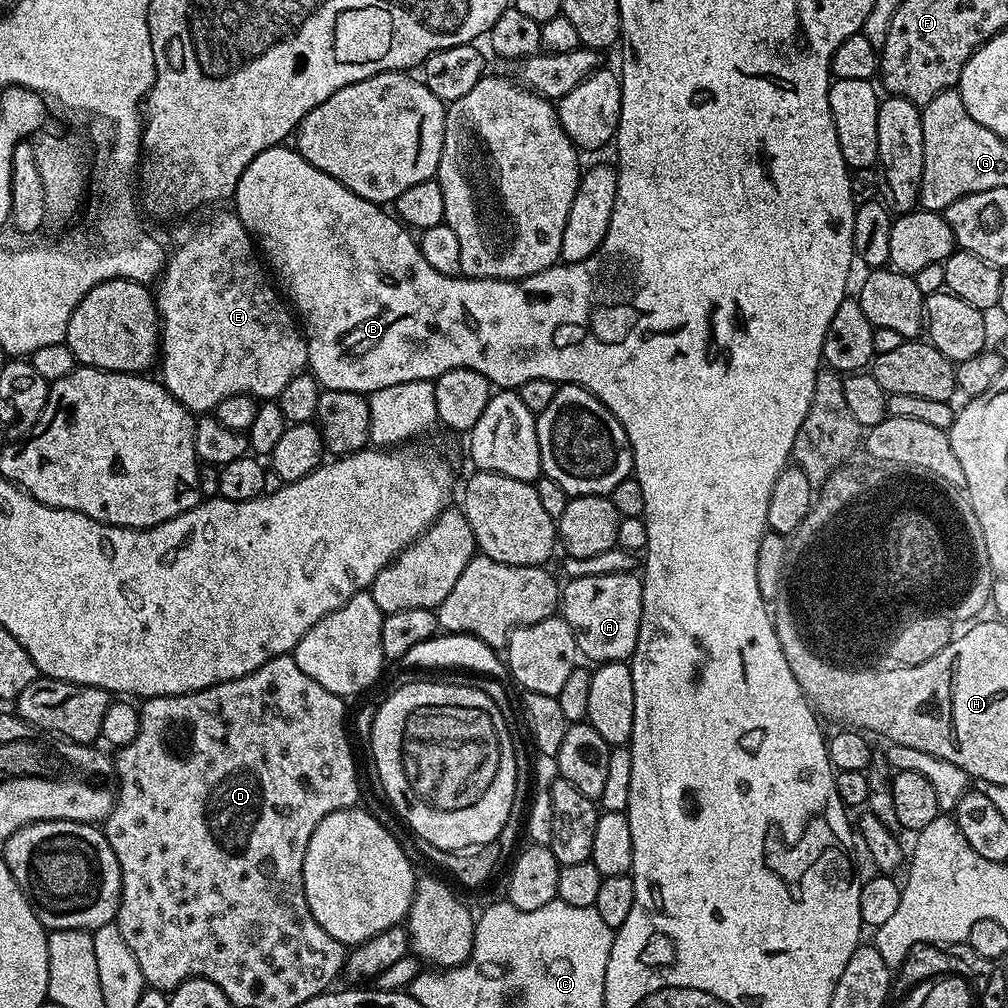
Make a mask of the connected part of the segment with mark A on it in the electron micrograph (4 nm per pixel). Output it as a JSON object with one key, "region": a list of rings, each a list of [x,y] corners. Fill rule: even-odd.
{"region":[[[632,572],[583,576],[568,580],[560,594],[559,611],[574,630],[576,650],[581,657],[596,660],[597,665],[627,661],[638,642],[638,626],[642,622],[641,577]]]}

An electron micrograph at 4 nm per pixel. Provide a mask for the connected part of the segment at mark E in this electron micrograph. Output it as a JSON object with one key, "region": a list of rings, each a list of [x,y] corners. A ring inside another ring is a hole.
{"region":[[[228,210],[228,212],[218,213],[209,224],[202,225],[173,256],[171,253],[167,257],[164,271],[160,273],[158,283],[154,288],[154,299],[162,325],[162,351],[158,356],[159,379],[165,390],[175,400],[182,402],[182,406],[186,406],[188,411],[193,414],[211,413],[220,402],[226,402],[231,396],[249,395],[260,402],[275,401],[282,394],[282,390],[286,390],[286,386],[290,386],[290,382],[308,368],[308,341],[304,339],[301,325],[298,323],[293,309],[282,299],[277,285],[270,279],[251,234],[242,226],[235,211]]]}

